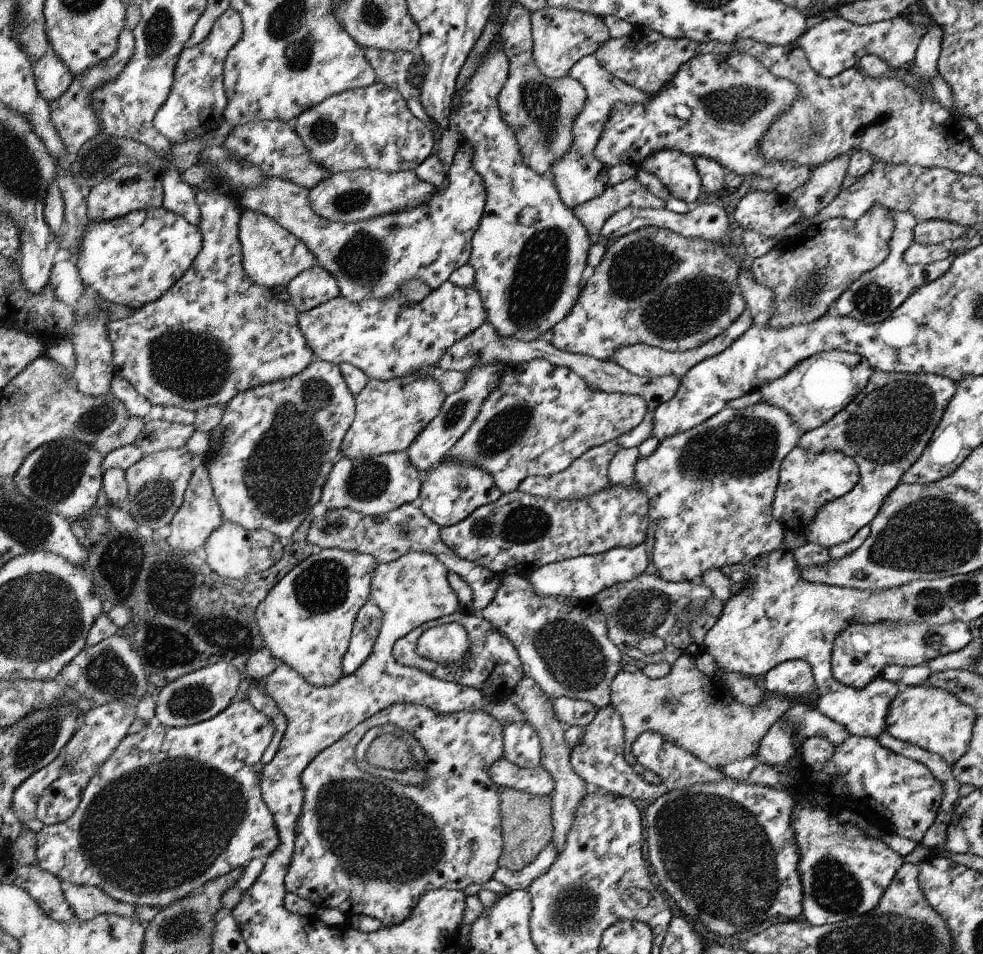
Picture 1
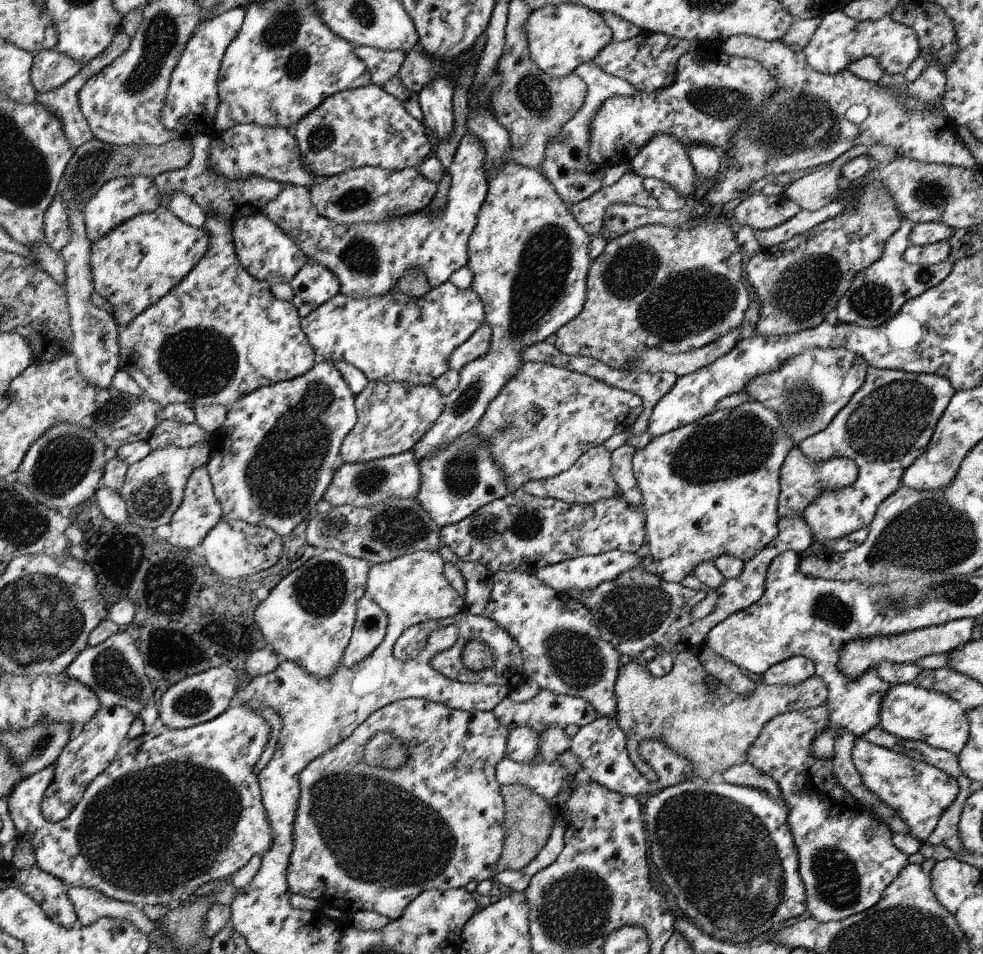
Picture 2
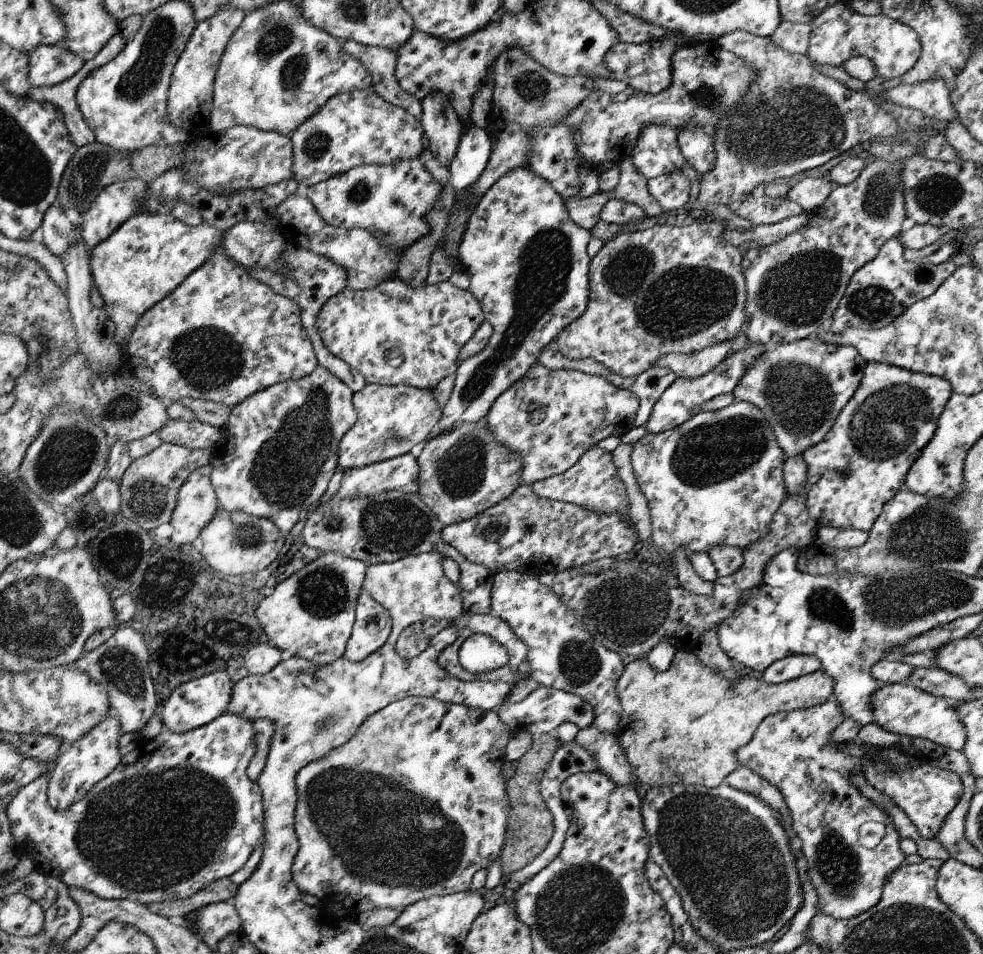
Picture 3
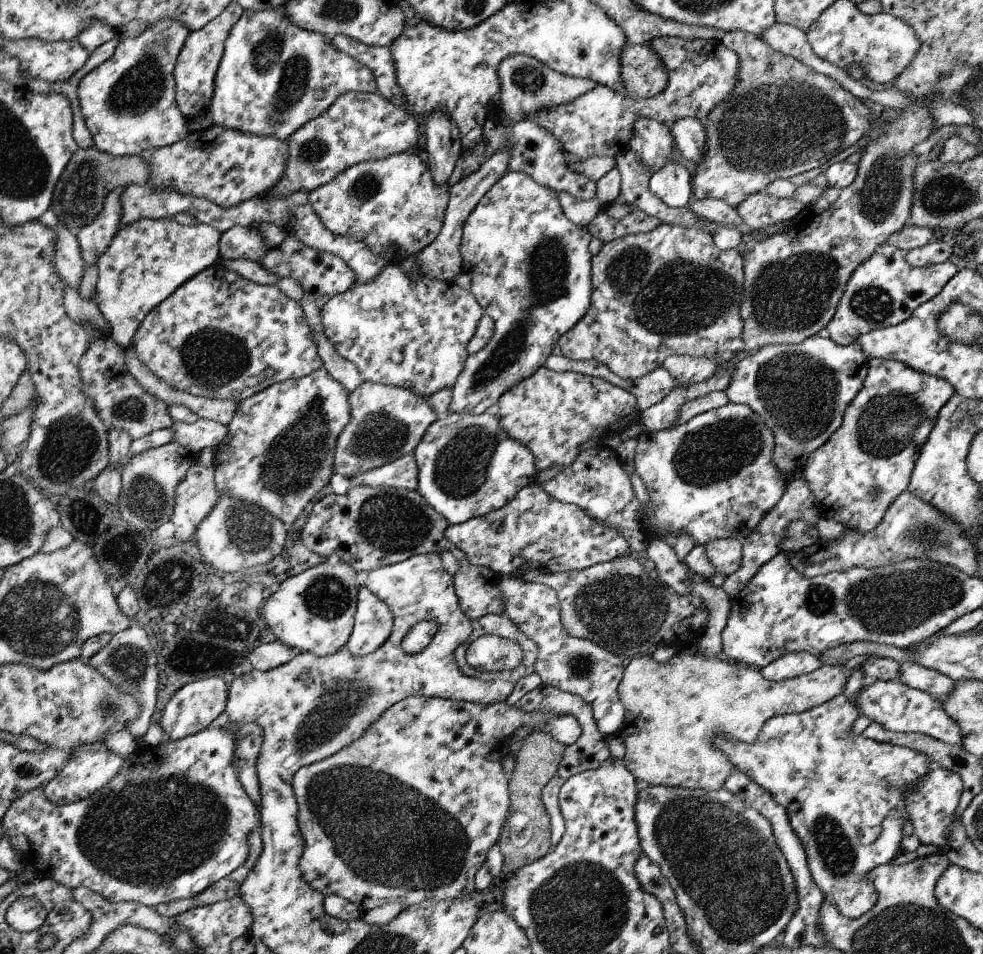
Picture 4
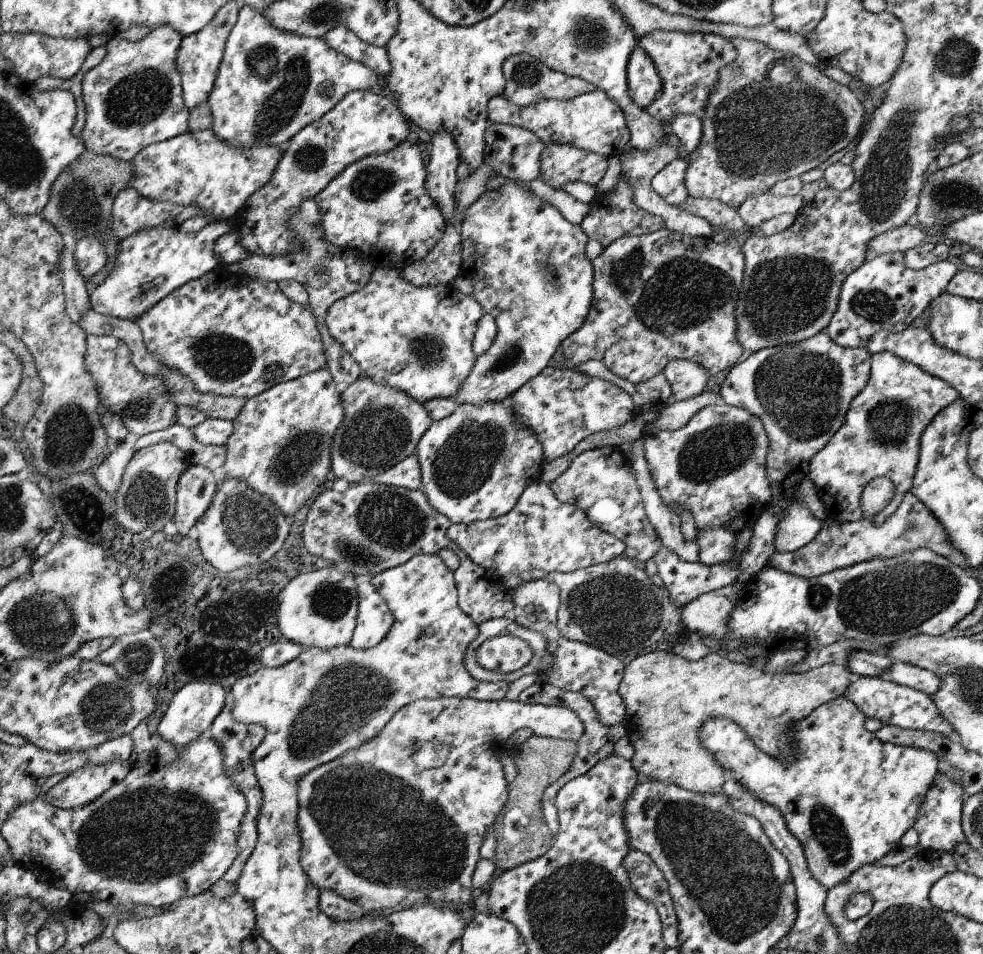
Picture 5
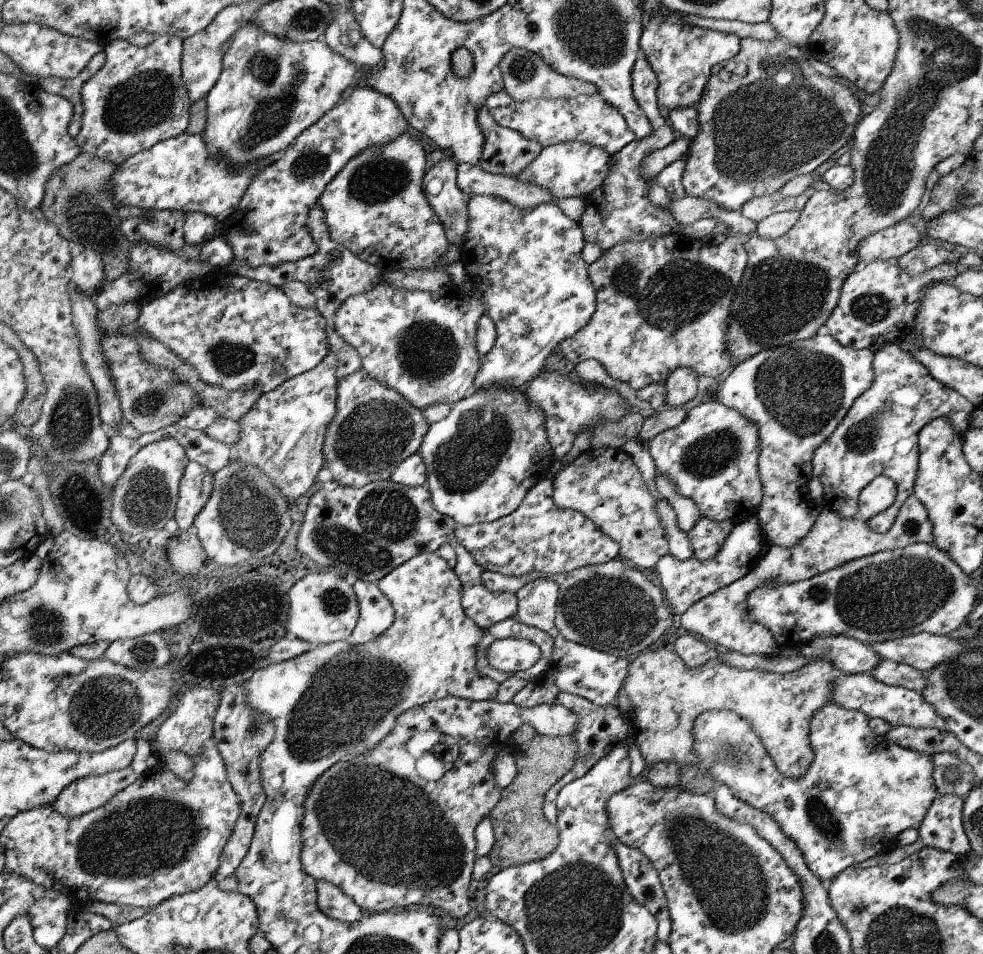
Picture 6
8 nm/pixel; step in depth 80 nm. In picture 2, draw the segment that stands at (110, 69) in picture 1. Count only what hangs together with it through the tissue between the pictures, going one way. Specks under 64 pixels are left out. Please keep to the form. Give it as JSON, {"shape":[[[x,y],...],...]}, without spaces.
{"shape":[[[121,29],[114,38],[114,41],[111,42],[110,48],[99,54],[93,61],[83,65],[78,71],[78,74],[75,74],[75,77],[67,81],[61,89],[49,90],[49,92],[41,92],[41,94],[38,94],[39,105],[42,105],[46,111],[49,111],[51,115],[54,115],[55,118],[59,120],[63,135],[71,147],[77,148],[81,144],[91,141],[94,138],[91,133],[91,128],[89,128],[89,124],[87,124],[87,120],[85,120],[83,114],[81,114],[79,90],[83,88],[83,84],[85,84],[89,78],[95,78],[95,74],[101,74],[105,66],[111,66],[113,60],[117,60],[125,50],[128,50],[130,42],[131,38]]]}

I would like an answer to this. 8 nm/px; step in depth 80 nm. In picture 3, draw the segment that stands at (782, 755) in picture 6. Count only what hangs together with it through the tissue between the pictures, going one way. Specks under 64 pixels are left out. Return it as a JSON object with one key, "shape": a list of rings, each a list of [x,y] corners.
{"shape":[[[692,650],[677,651],[665,672],[651,670],[646,660],[629,662],[625,666],[617,683],[622,719],[616,733],[639,784],[647,784],[650,788],[677,782],[706,788],[719,786],[727,774],[739,767],[735,753],[752,740],[758,726],[768,716],[823,705],[834,691],[833,680],[819,670],[780,684],[765,683],[747,674],[738,679],[729,682],[719,672],[701,664]]]}

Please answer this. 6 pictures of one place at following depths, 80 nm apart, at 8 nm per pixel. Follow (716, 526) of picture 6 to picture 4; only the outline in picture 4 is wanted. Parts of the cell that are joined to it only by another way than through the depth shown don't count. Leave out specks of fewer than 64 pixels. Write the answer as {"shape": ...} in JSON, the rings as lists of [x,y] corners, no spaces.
{"shape":[[[735,538],[717,539],[703,547],[709,563],[715,572],[731,575],[742,564],[742,544]]]}

